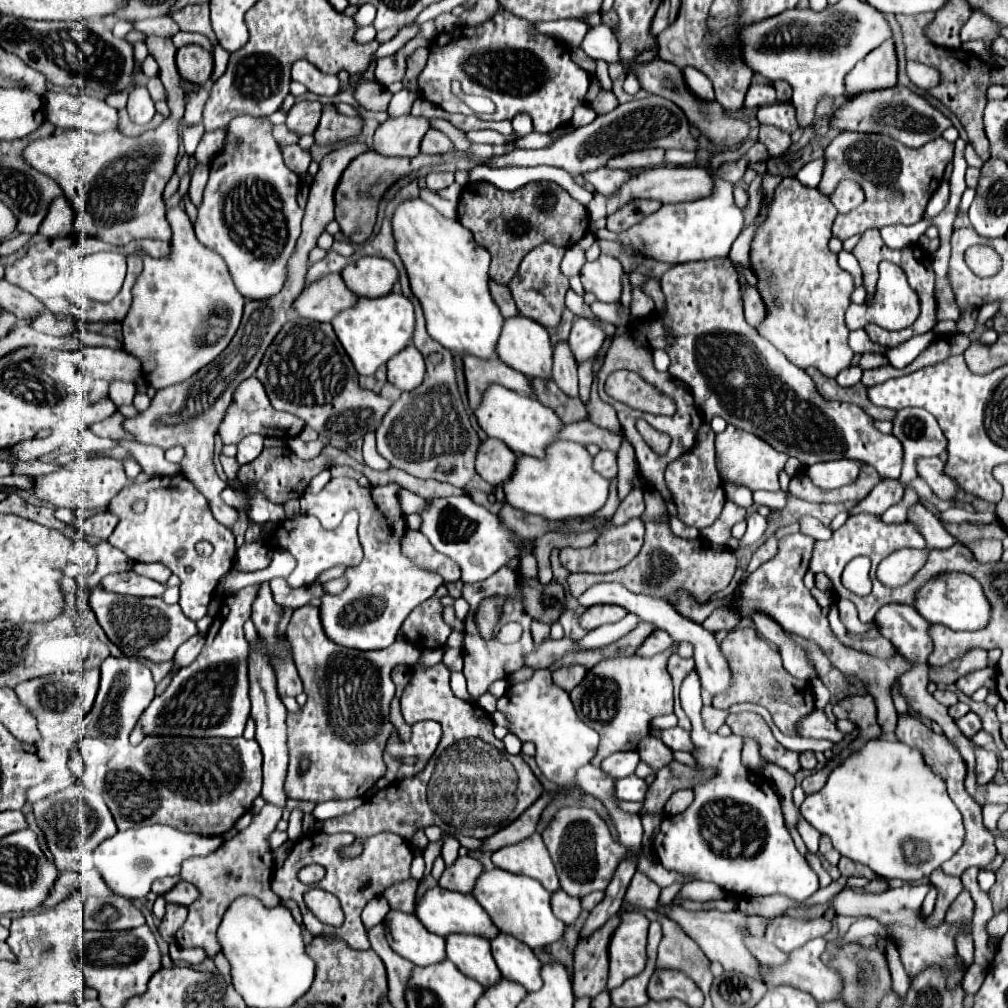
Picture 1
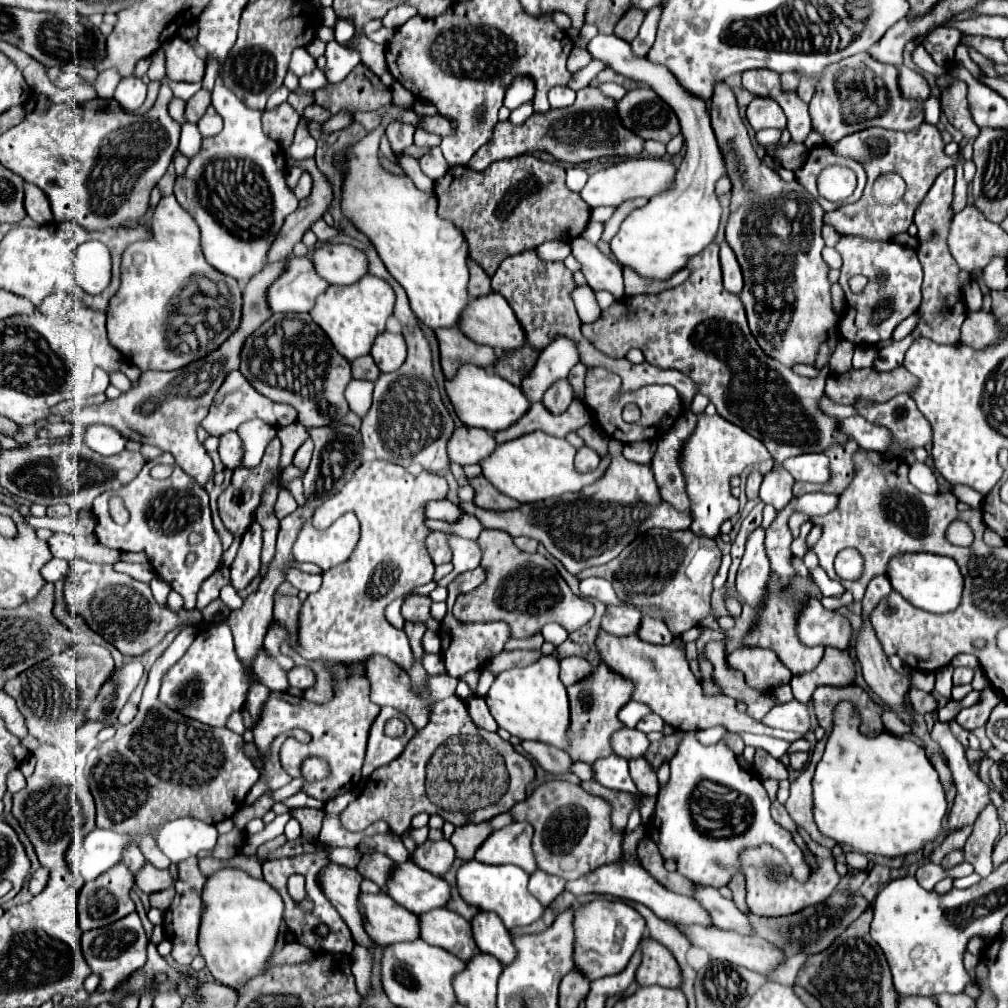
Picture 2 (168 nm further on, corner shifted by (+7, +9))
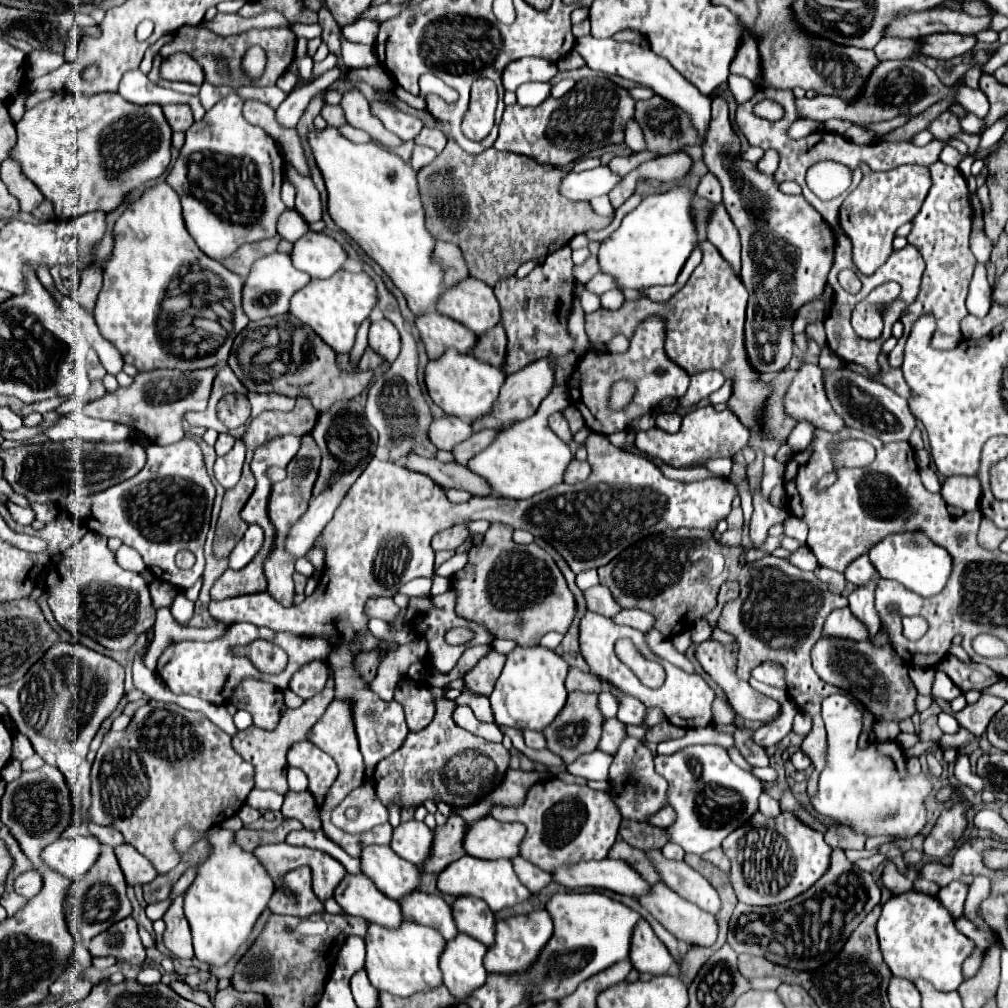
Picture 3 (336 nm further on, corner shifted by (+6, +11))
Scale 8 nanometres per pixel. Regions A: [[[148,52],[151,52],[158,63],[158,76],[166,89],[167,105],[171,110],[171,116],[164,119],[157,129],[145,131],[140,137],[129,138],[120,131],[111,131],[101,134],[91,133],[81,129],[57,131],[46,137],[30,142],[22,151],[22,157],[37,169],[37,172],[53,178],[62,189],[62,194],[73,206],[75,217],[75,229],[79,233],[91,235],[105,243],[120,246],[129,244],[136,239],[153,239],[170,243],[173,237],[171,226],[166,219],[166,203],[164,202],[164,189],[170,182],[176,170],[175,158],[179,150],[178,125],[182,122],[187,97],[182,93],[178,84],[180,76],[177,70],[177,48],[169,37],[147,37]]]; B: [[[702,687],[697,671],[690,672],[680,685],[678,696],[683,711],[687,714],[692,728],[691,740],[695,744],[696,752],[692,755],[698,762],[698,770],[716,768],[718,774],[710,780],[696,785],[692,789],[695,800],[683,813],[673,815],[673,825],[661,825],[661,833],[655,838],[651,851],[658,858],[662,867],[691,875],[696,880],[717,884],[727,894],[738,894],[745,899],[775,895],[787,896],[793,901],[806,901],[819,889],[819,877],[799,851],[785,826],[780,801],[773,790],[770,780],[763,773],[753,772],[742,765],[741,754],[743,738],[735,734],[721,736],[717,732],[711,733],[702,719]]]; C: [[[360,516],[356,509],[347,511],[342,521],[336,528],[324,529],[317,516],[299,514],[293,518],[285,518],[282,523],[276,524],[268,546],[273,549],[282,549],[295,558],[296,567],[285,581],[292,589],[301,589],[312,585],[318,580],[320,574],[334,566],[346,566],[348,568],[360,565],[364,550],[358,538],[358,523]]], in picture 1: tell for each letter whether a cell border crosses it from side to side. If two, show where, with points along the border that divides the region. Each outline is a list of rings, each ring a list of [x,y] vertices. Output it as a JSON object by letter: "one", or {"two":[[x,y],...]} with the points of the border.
{"A":"one","B":"one","C":"one"}

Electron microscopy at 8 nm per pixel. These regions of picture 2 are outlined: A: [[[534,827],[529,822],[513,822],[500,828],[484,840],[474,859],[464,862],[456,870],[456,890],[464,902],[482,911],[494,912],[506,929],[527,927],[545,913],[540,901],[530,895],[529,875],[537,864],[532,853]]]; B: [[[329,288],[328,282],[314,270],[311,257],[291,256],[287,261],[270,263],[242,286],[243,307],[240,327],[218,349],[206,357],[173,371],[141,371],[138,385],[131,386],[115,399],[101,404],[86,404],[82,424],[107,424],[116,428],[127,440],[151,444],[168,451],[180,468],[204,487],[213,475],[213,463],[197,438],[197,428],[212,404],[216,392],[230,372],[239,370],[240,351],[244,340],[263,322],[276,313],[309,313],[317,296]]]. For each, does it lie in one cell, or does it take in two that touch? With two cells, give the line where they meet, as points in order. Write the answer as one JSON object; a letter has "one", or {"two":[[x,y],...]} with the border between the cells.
{"A":{"two":[[474,859],[489,864],[518,865],[529,874]]},"B":{"two":[[287,261],[281,273],[265,290],[266,301],[271,314]]}}

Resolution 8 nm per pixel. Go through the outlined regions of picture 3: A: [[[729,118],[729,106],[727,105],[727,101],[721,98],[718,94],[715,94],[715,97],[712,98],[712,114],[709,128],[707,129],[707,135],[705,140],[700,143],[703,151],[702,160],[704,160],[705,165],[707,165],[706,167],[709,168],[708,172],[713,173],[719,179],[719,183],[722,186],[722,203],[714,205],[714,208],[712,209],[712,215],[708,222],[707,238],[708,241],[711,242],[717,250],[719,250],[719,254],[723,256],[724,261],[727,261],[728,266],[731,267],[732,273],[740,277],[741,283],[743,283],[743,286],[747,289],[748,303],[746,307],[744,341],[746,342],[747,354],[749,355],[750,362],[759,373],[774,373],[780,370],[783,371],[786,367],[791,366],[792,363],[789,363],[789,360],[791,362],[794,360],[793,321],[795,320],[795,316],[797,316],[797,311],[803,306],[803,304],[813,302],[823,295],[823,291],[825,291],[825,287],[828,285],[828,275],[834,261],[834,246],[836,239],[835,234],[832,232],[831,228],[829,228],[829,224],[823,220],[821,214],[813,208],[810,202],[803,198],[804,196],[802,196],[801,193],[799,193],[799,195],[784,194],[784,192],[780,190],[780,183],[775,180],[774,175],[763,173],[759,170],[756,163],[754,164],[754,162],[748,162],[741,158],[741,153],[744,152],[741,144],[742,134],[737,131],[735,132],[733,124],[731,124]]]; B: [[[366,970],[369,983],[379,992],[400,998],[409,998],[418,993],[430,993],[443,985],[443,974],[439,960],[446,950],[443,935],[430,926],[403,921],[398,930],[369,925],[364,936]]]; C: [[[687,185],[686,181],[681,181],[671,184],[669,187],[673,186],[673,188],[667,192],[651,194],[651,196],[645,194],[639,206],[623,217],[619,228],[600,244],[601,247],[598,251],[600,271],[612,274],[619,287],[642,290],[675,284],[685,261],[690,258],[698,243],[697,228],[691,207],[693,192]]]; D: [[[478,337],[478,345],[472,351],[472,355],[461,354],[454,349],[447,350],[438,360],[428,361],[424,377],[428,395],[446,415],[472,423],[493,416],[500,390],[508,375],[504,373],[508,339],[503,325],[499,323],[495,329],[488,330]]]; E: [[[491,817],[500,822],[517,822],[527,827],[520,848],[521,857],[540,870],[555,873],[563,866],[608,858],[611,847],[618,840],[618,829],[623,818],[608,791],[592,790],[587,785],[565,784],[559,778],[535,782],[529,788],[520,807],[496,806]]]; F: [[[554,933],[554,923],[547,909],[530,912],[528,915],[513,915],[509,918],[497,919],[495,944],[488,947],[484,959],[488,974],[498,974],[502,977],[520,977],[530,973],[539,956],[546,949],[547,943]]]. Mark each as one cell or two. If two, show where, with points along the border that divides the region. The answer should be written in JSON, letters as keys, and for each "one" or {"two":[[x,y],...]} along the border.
{"A":{"two":[[722,203],[723,208],[738,232],[741,260],[740,276]]},"B":"one","C":"one","D":{"two":[[472,355],[487,364],[503,369]]},"E":"one","F":"one"}

